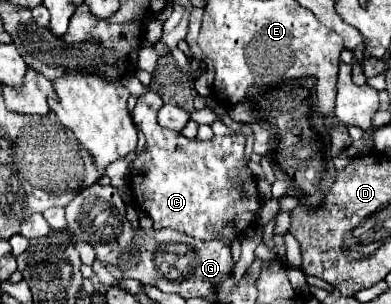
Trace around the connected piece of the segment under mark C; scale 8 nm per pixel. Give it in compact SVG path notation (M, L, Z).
M149 91L137 99L135 109L131 111L131 117L135 125L143 131L147 143L141 155L137 155L129 163L131 171L131 195L133 201L153 219L155 229L175 229L179 233L191 235L195 239L219 239L227 241L227 245L239 237L245 229L253 225L253 219L259 211L259 191L255 185L255 179L251 175L251 169L247 167L243 159L245 151L245 137L243 135L231 135L231 137L213 137L211 141L197 141L187 139L179 131L165 129L157 123L157 113L163 107L163 99Z

